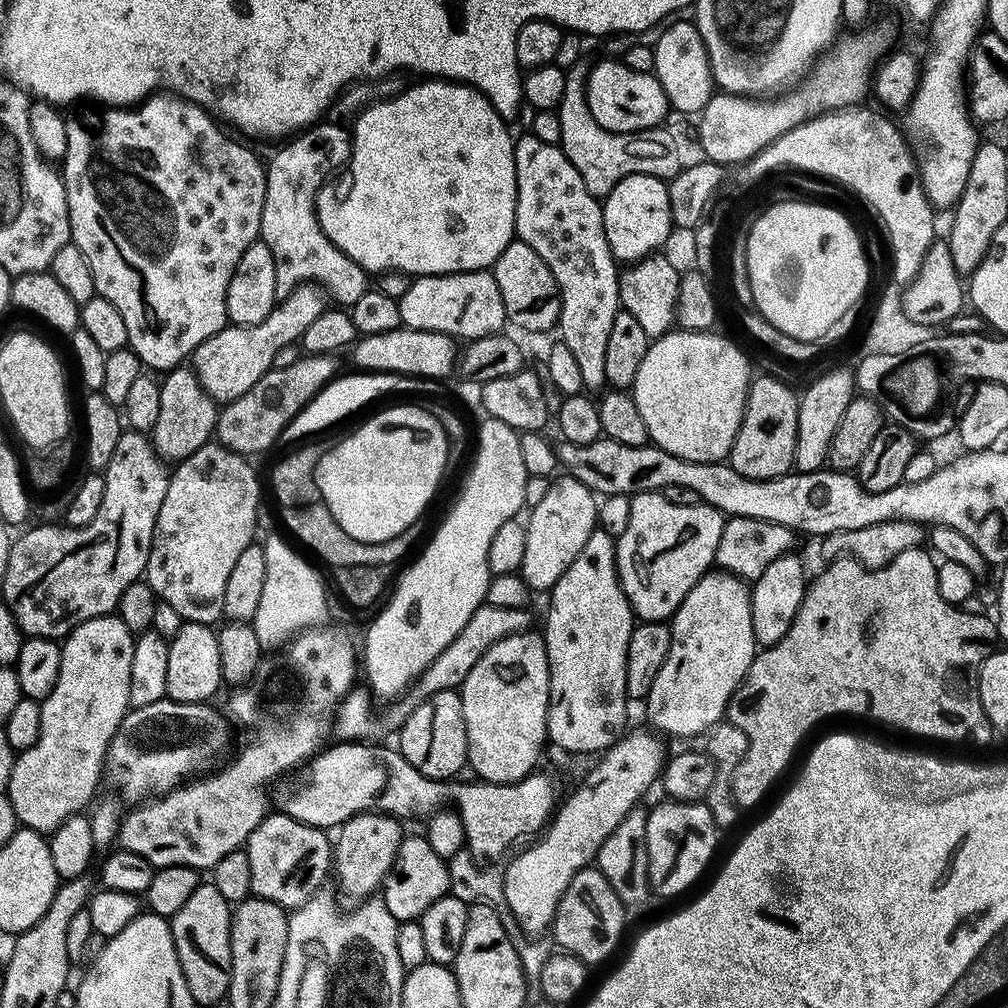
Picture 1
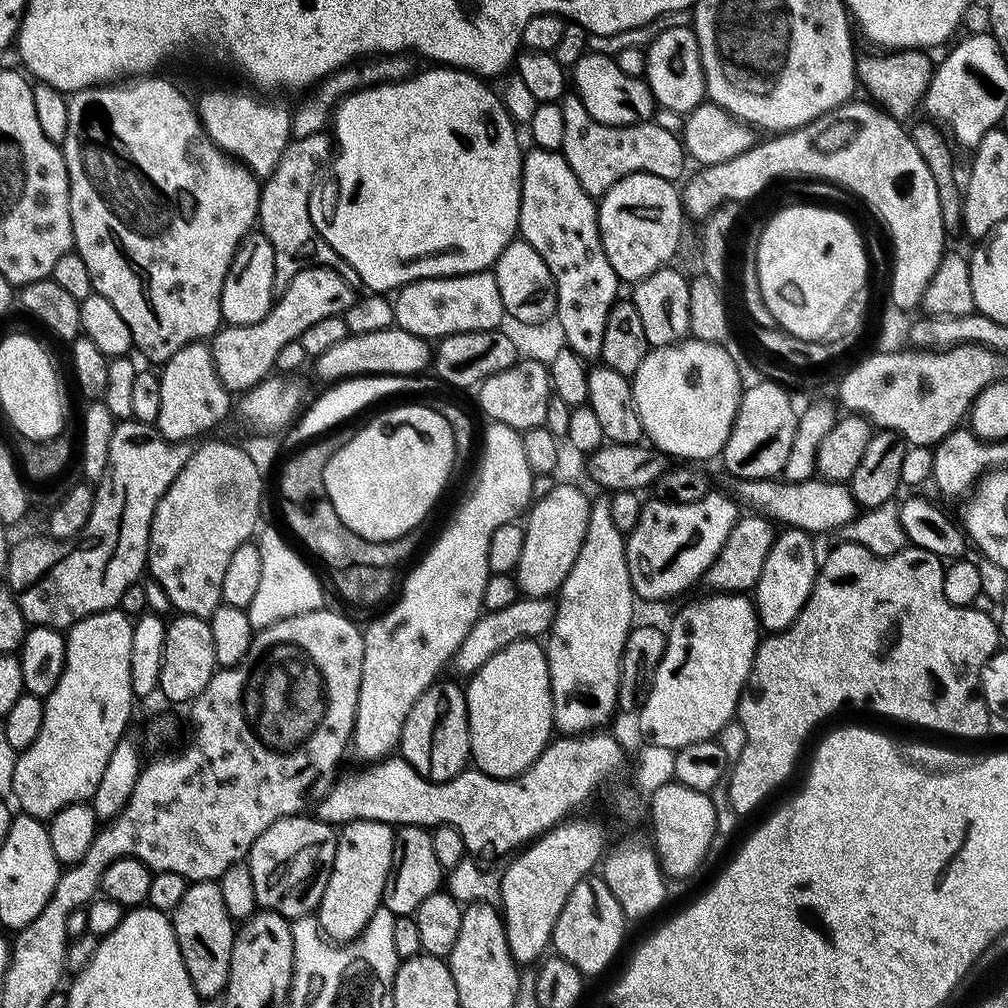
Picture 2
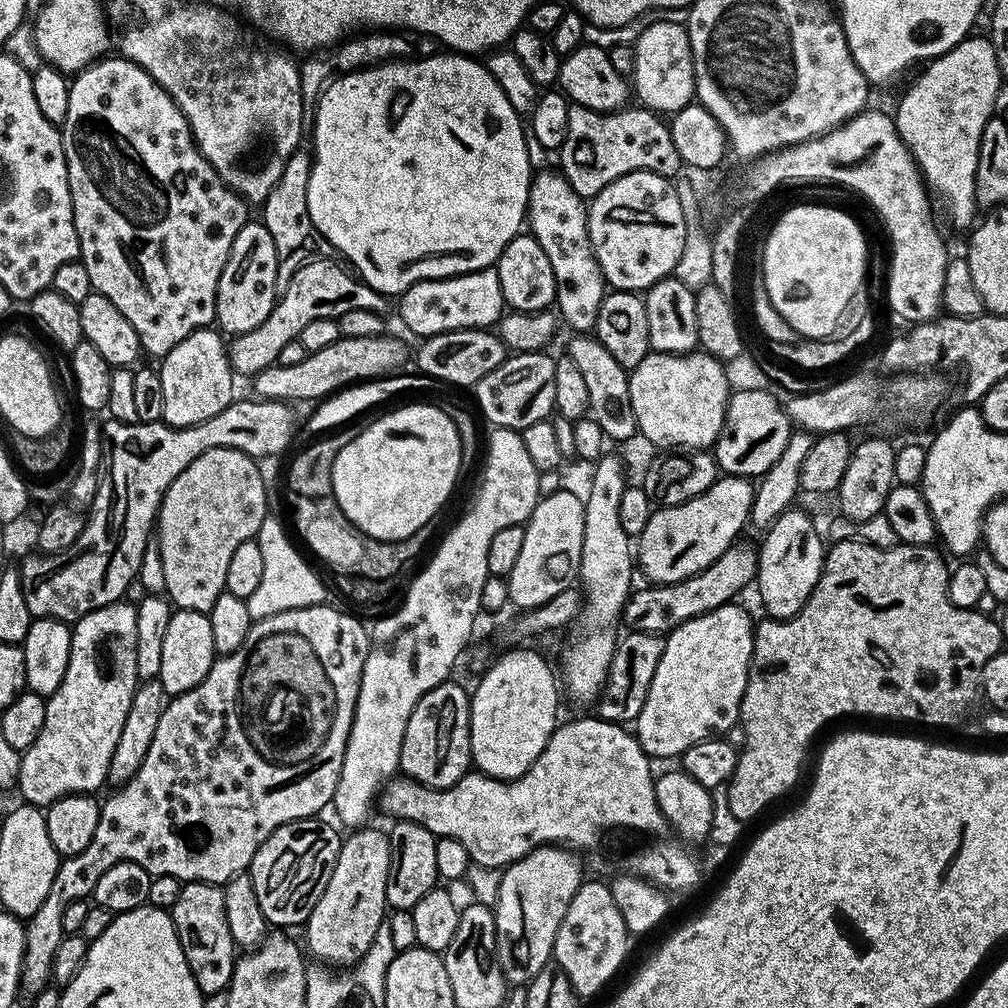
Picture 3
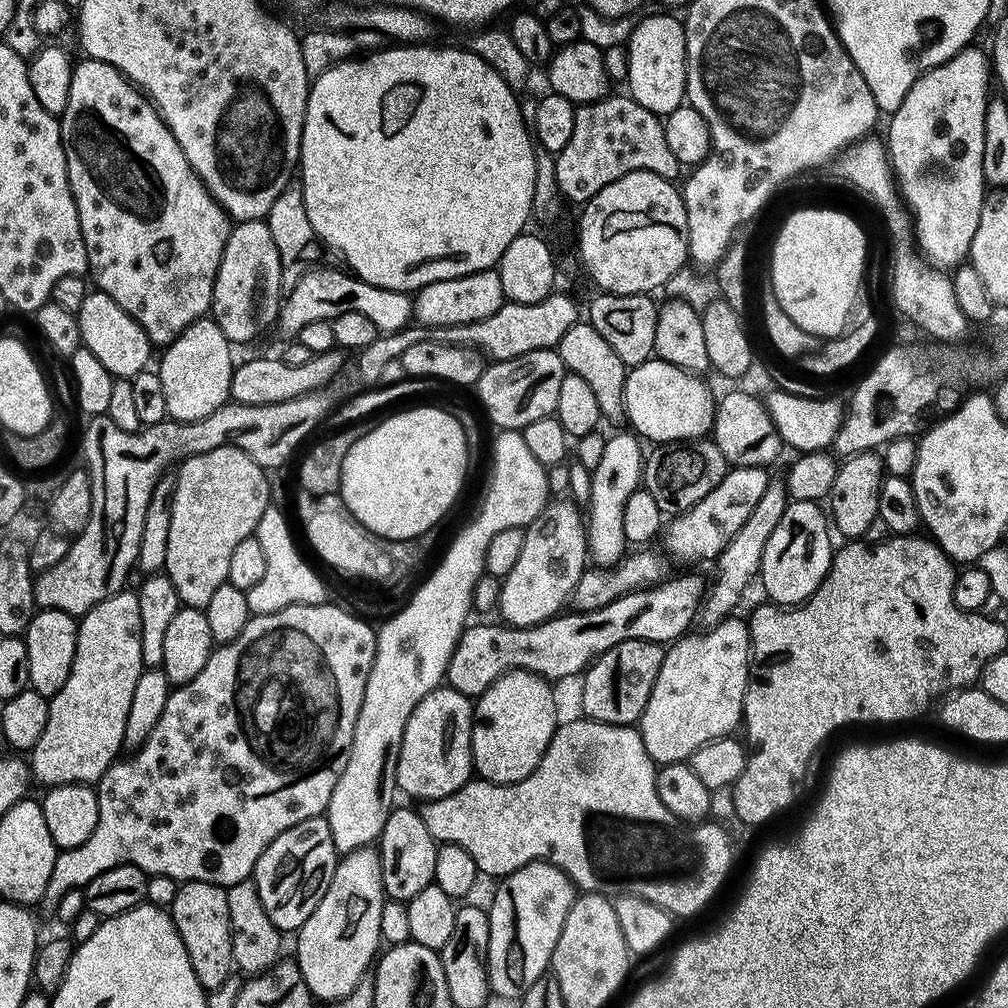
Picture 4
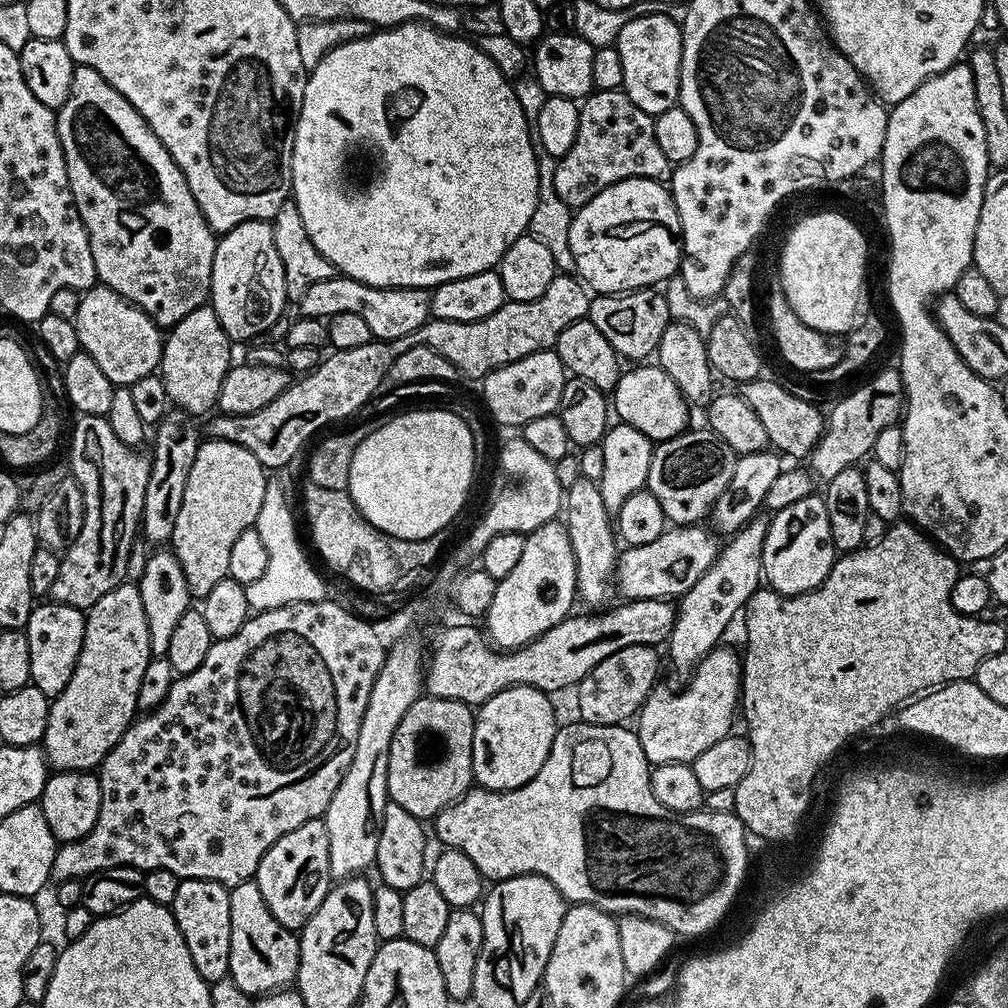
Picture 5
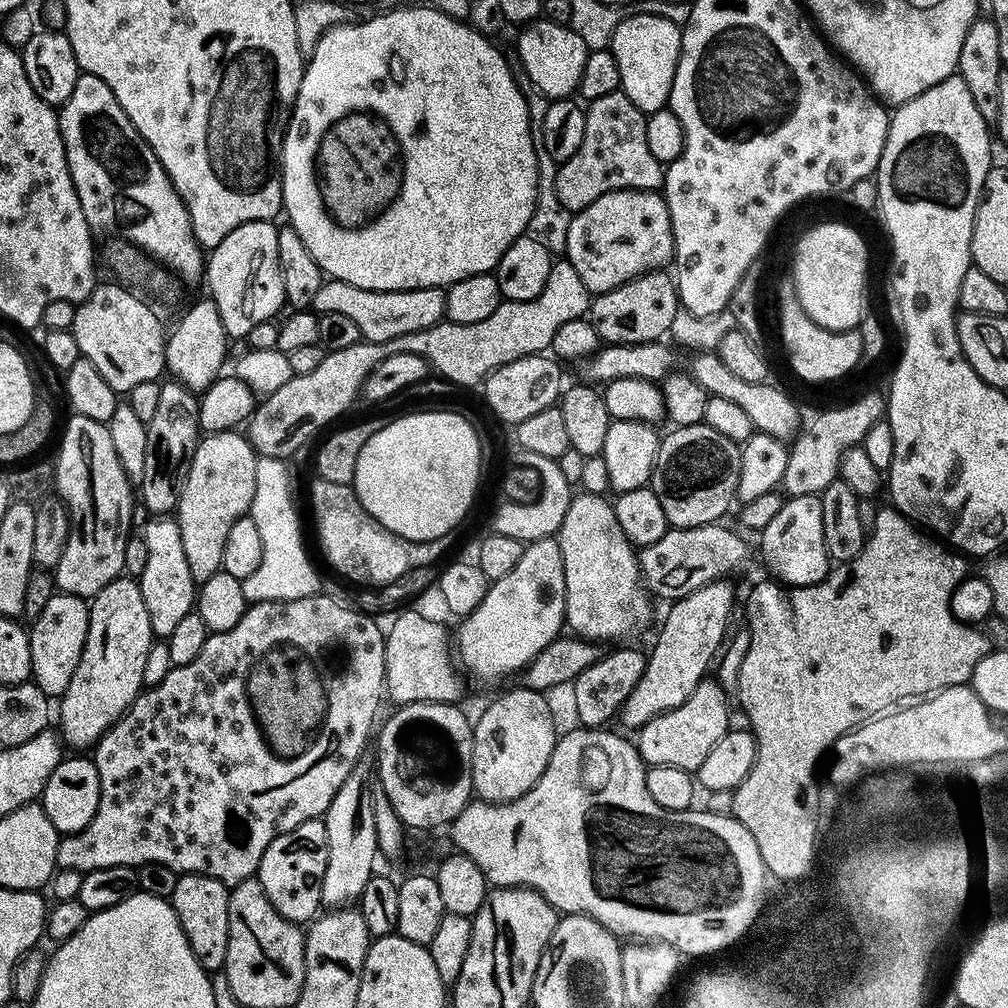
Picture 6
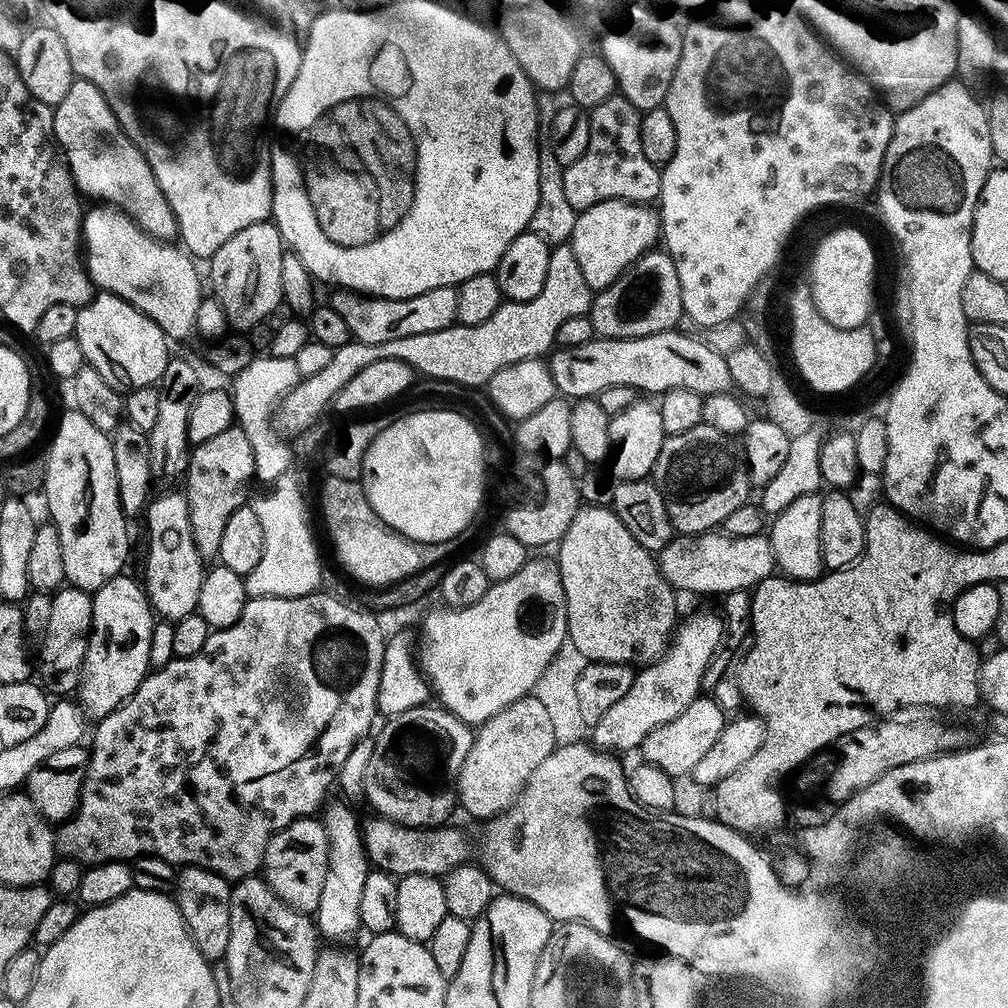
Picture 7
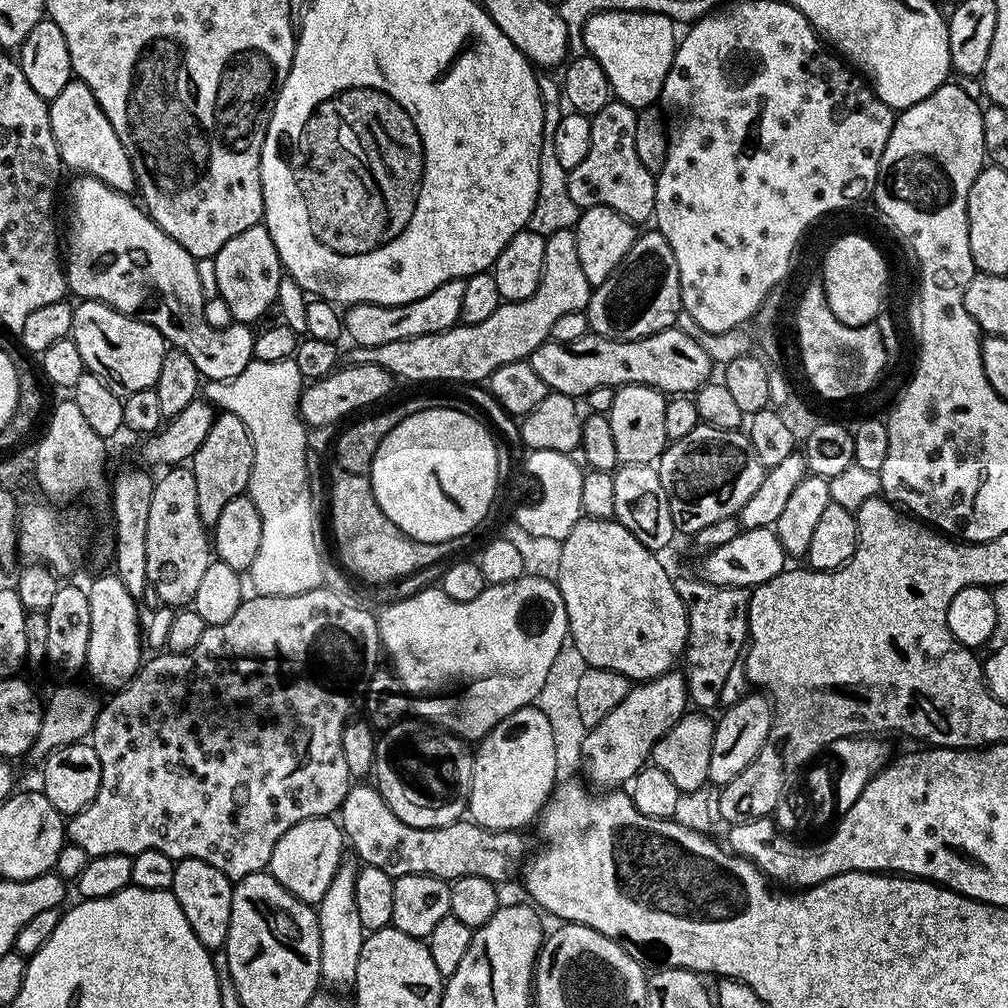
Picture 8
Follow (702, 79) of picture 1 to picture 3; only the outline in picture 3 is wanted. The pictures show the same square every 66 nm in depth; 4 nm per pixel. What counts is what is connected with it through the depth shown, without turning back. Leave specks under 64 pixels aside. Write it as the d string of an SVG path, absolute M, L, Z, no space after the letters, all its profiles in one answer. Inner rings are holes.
M660 20L652 24L637 40L636 66L630 80L634 85L634 96L656 112L674 114L687 104L693 103L696 94L696 70L692 62L692 47L688 41L688 30L683 23Z

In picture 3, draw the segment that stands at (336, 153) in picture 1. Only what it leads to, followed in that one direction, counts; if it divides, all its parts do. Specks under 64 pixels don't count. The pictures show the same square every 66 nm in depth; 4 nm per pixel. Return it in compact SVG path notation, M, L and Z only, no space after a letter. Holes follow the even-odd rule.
M304 150L296 151L290 162L286 162L286 170L282 170L282 178L278 178L278 186L270 190L262 205L264 211L262 223L266 226L266 230L270 230L270 238L274 238L274 250L280 259L276 279L276 290L280 294L286 290L292 275L315 253L312 251L316 248L316 240L318 241L318 233L310 218L310 210L306 202L311 169L311 155Z

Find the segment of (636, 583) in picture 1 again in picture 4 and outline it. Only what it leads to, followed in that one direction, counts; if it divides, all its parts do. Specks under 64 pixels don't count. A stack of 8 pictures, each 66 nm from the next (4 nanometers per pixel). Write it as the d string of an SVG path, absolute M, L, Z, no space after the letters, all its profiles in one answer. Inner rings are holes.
M729 467L726 478L722 478L722 482L718 482L718 486L714 486L714 490L702 498L702 502L690 510L673 515L669 524L667 521L662 532L663 551L685 556L688 560L719 556L720 551L734 538L734 534L738 534L738 526L742 526L742 522L754 514L754 506L758 506L770 479L769 473L766 473L764 468Z

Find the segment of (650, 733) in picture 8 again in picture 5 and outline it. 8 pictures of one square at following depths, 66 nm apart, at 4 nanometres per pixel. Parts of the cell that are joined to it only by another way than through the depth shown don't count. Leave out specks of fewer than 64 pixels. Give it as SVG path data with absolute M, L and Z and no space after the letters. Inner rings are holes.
M757 514L748 521L721 547L719 555L698 582L690 586L685 596L679 597L676 621L666 641L668 656L676 668L691 670L700 663L708 652L721 643L724 631L732 624L732 619L743 613L748 599L761 587L762 550L768 533L769 517Z

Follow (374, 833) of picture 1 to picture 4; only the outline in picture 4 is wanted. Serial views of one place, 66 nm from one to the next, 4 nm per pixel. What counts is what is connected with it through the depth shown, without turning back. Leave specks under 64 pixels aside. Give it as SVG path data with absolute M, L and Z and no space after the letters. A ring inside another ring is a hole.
M369 846L354 850L347 853L337 863L334 878L330 882L330 886L326 886L326 894L322 894L322 902L318 902L314 914L310 914L310 918L306 918L306 922L294 936L296 939L296 953L294 953L296 965L300 967L304 985L312 991L312 995L317 1001L331 1002L346 998L369 975L382 948L380 927L382 926L382 906L385 899L380 853L375 847Z

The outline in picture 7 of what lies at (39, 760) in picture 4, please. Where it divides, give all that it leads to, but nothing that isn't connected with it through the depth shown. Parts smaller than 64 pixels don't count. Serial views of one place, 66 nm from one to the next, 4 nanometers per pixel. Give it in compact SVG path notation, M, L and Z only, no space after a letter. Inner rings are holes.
M121 574L110 578L110 582L106 582L106 586L102 586L96 592L91 593L92 597L92 632L88 636L88 649L86 650L86 658L82 666L82 674L80 675L80 687L78 689L78 703L80 709L84 711L85 717L89 721L95 722L106 718L106 714L110 714L121 704L123 700L128 700L130 694L134 694L134 690L138 690L138 686L148 675L150 669L148 663L150 662L150 634L152 633L152 625L154 623L154 613L152 605L148 603L147 591L142 587L139 579L131 580L128 574Z

